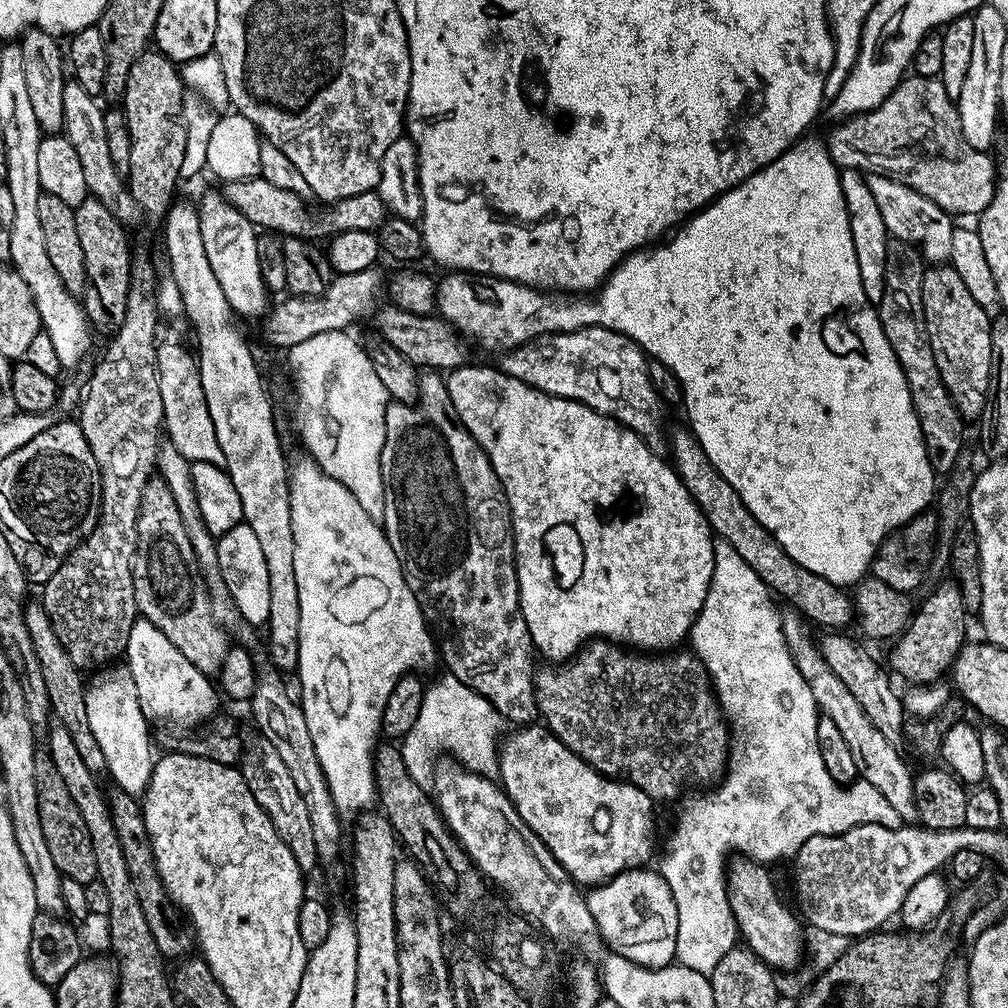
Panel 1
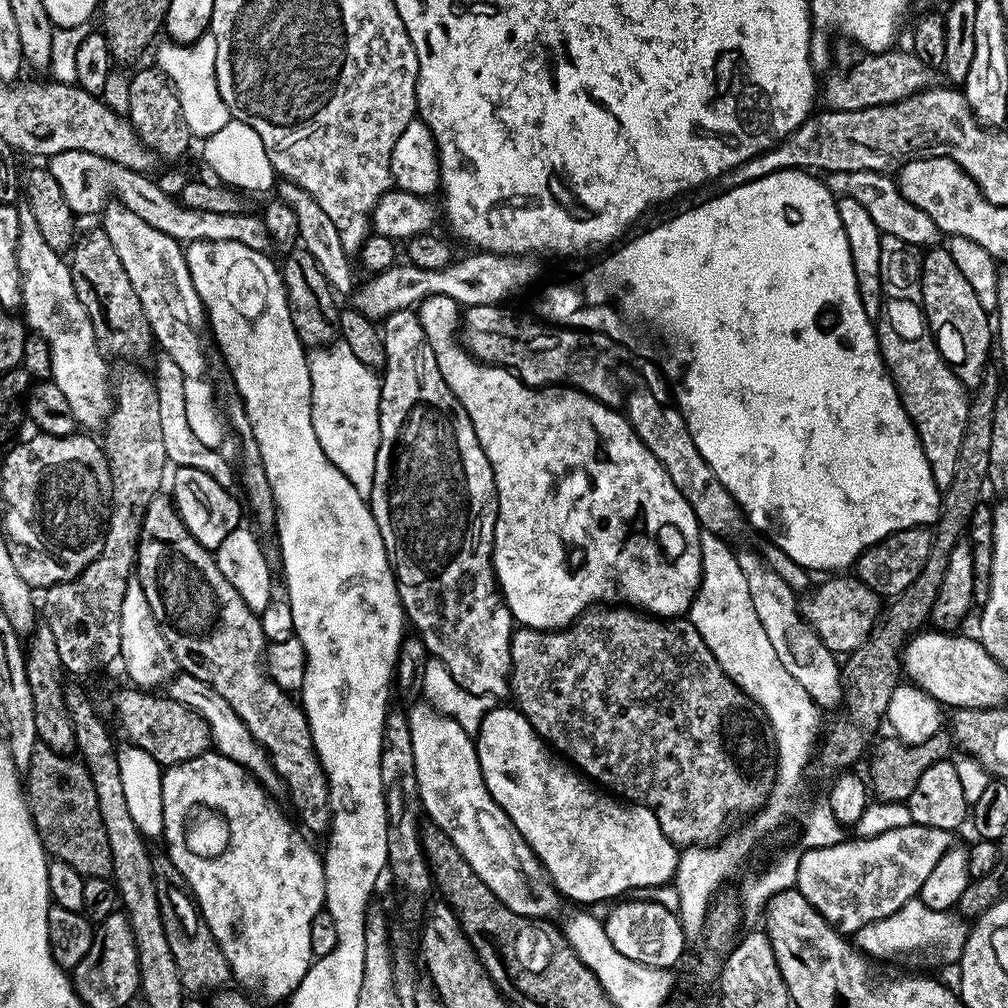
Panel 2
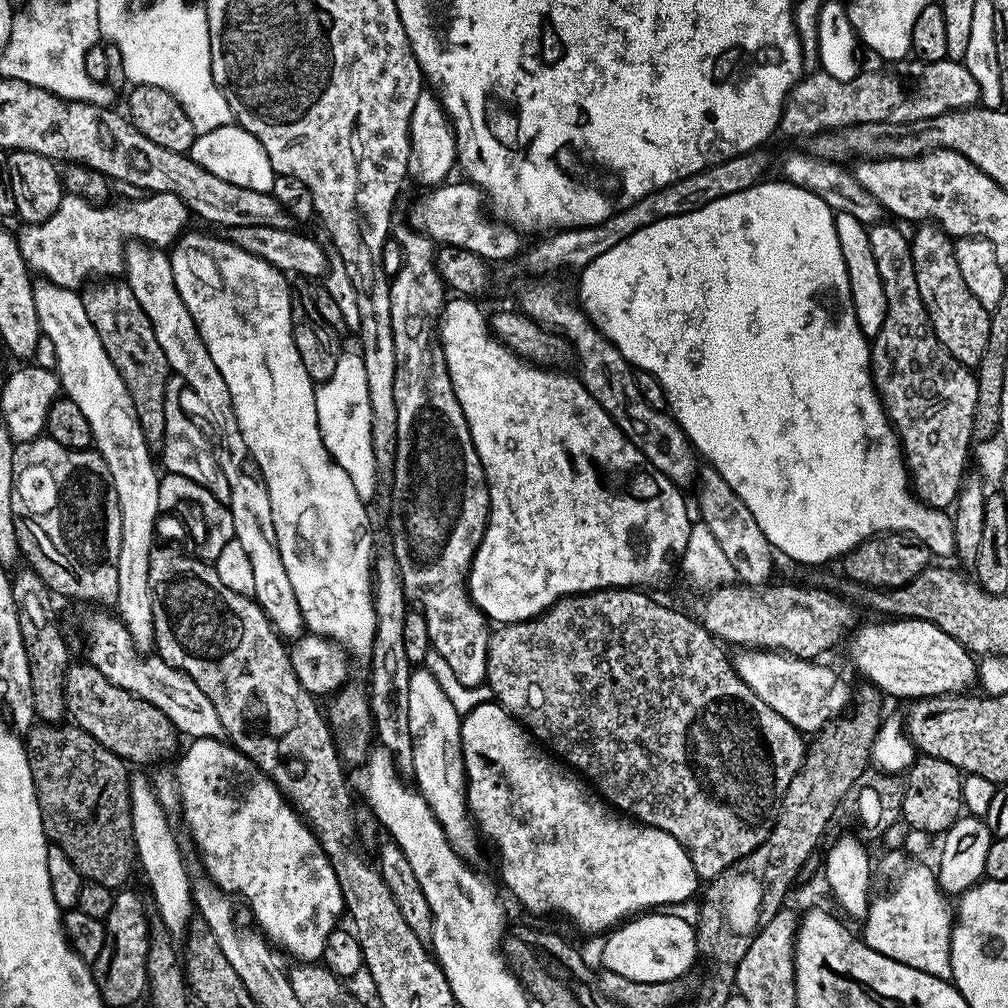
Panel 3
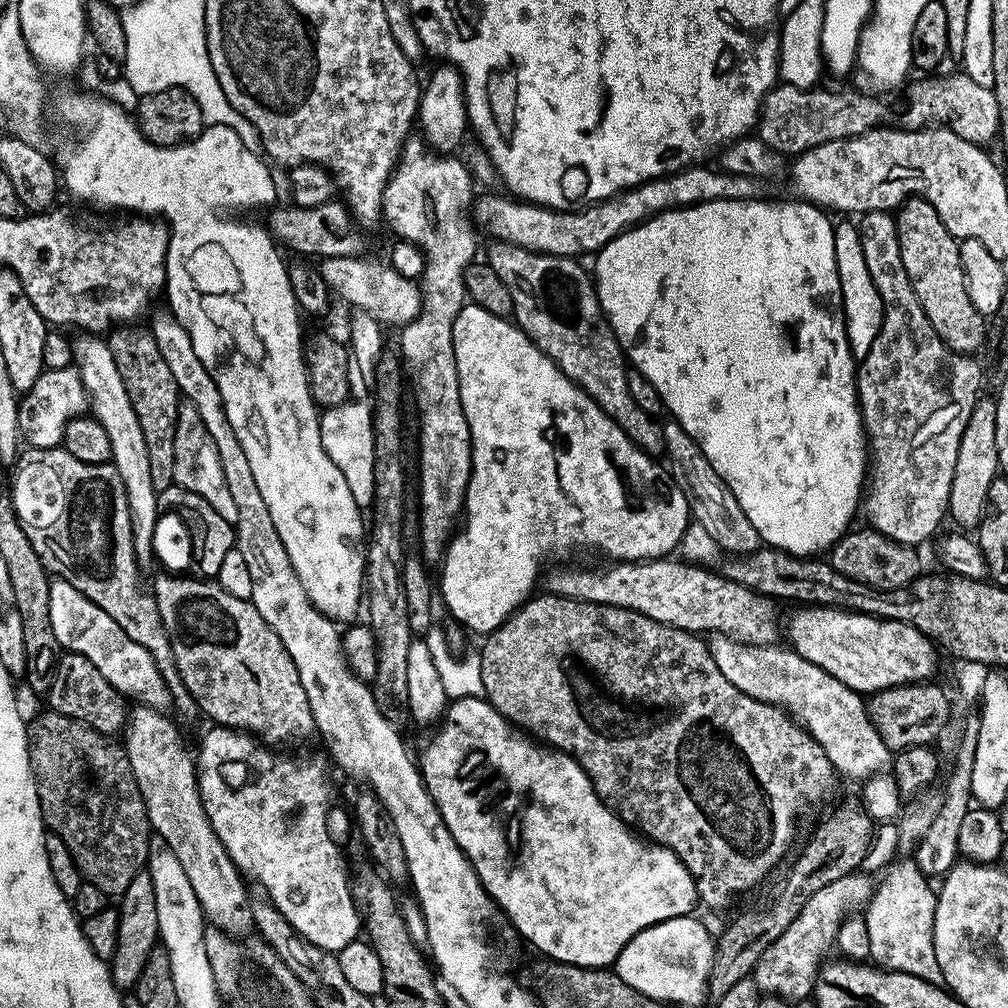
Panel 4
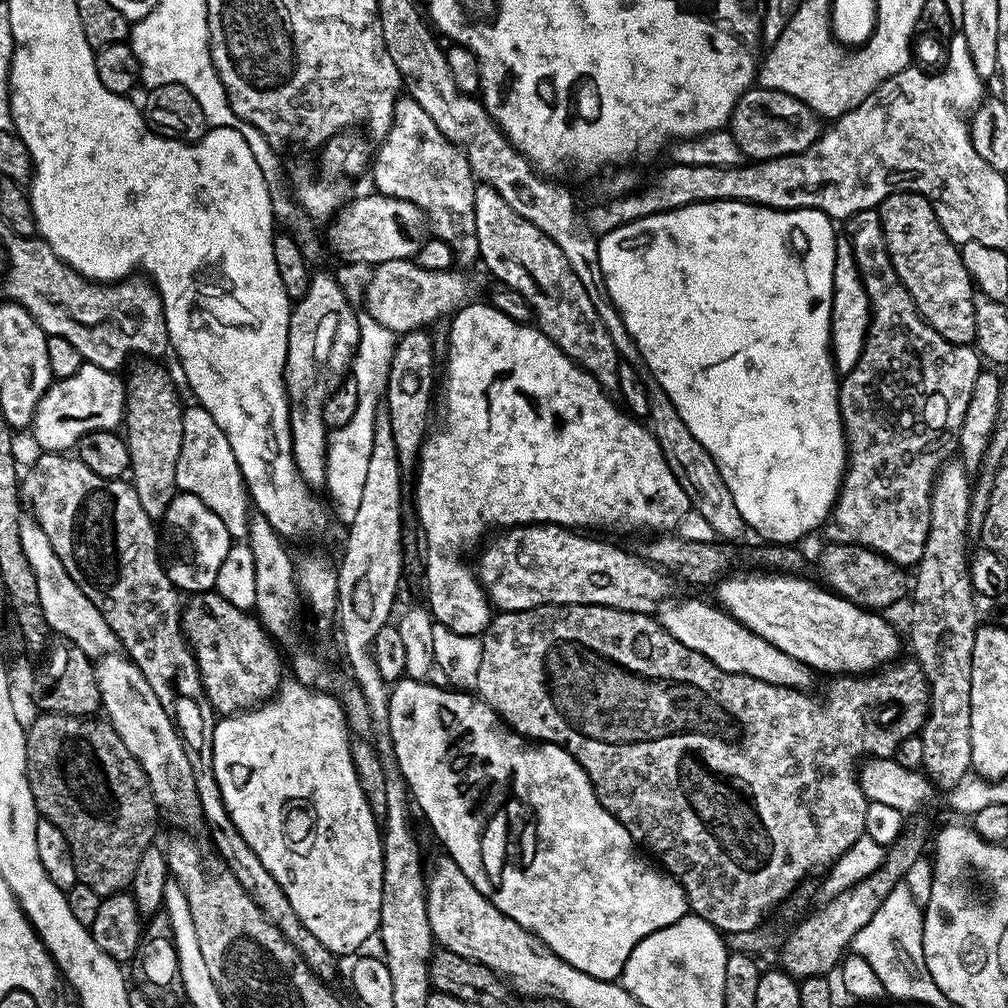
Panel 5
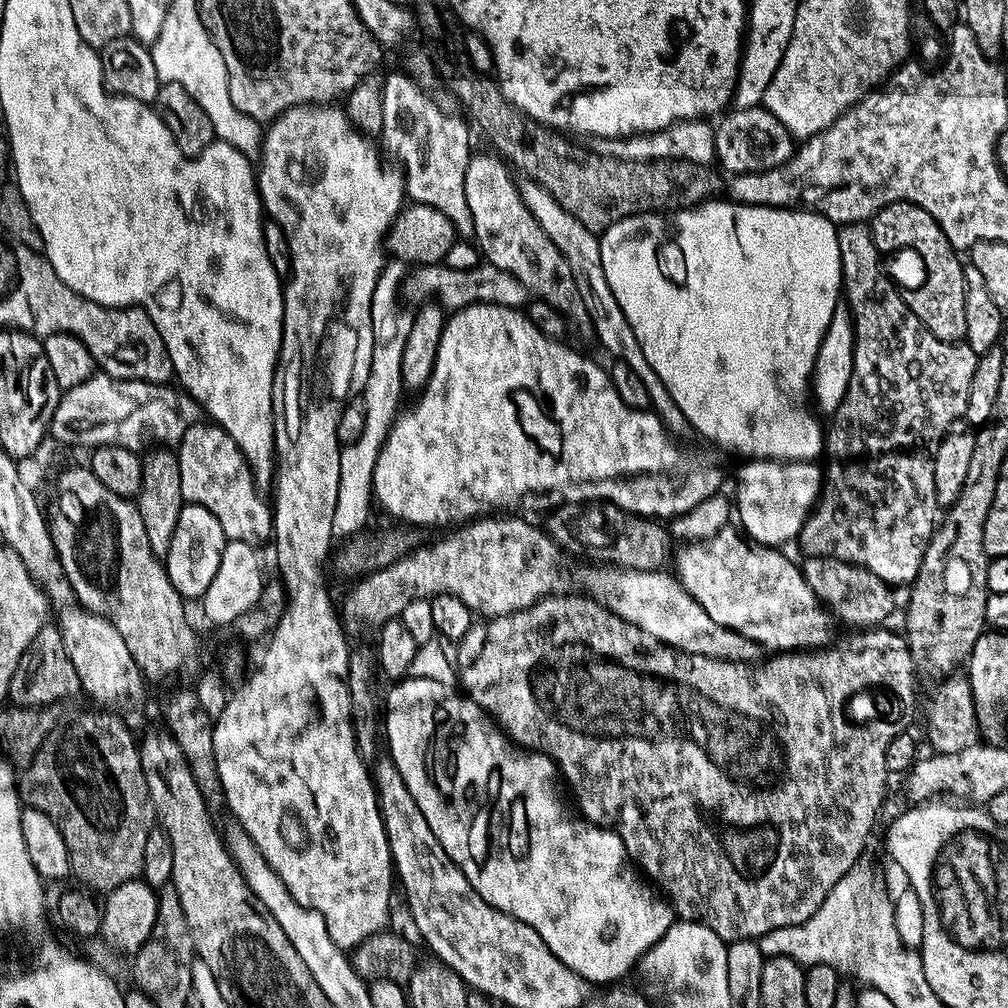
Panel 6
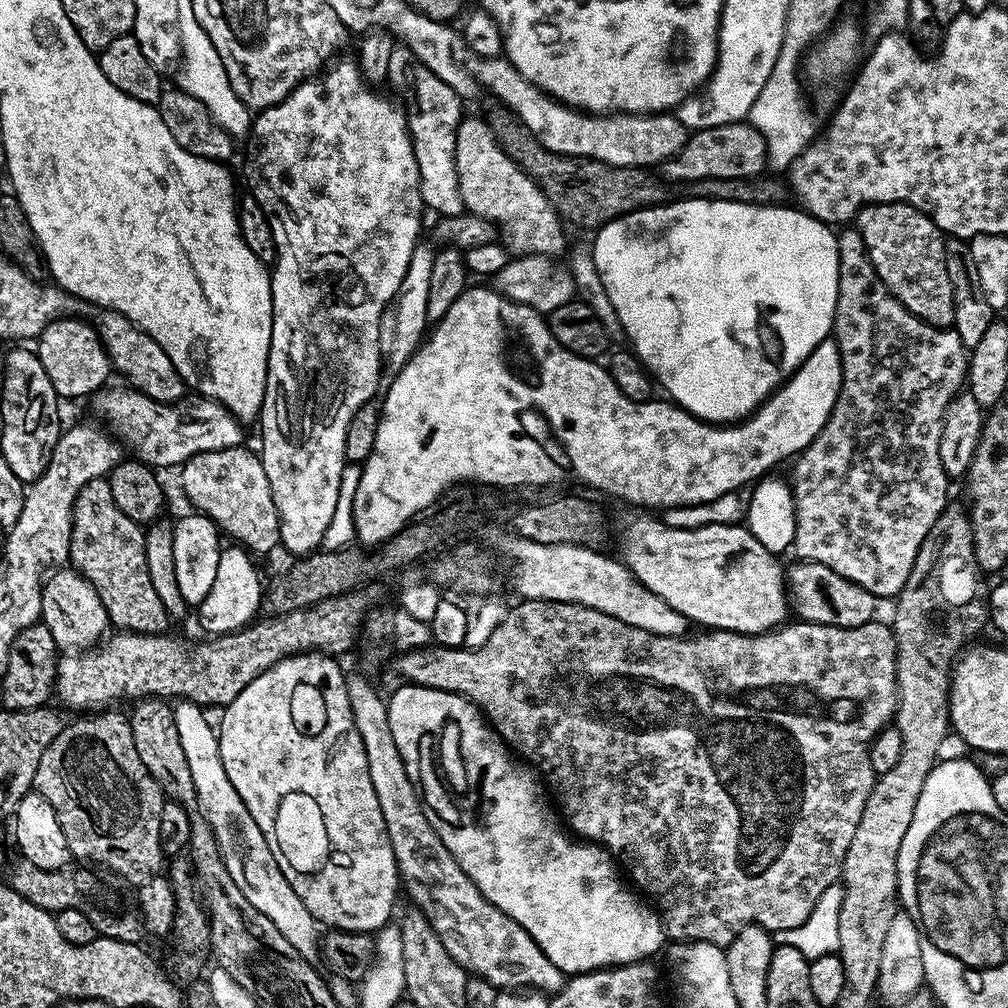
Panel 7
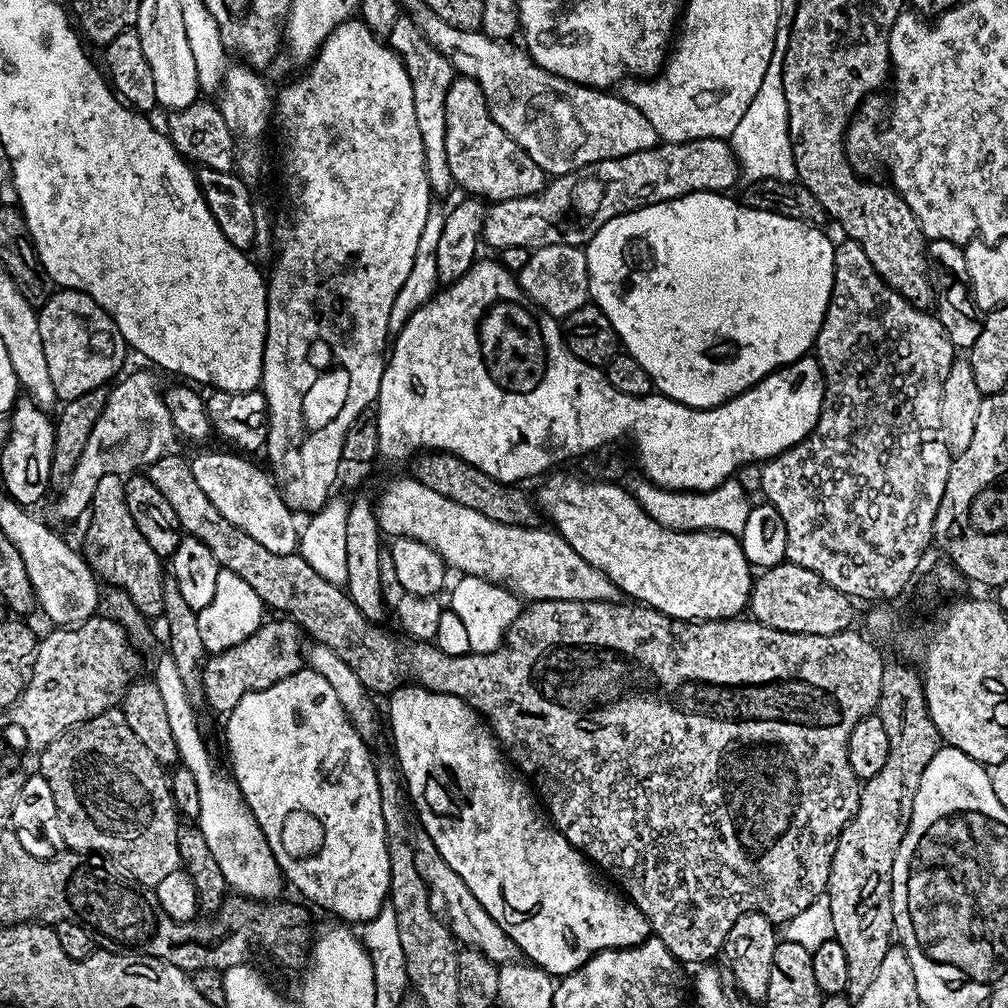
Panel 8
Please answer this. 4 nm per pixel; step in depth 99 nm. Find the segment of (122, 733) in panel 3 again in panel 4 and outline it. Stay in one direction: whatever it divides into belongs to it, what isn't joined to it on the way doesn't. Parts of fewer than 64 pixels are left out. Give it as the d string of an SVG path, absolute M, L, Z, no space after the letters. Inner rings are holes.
M77 652L65 653L59 659L46 699L51 711L81 721L104 736L115 737L127 725L128 705L123 693L111 686L88 658Z

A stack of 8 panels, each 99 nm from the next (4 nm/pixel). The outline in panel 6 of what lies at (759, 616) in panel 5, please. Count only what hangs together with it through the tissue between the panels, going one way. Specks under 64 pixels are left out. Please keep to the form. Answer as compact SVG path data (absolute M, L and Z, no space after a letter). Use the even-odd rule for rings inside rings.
M739 527L723 528L709 540L693 540L675 553L674 575L687 592L718 622L730 630L740 632L756 644L768 650L795 652L797 650L816 650L833 639L833 617L820 599L810 590L799 563L795 564L788 556L783 556L776 546L769 546L749 538Z

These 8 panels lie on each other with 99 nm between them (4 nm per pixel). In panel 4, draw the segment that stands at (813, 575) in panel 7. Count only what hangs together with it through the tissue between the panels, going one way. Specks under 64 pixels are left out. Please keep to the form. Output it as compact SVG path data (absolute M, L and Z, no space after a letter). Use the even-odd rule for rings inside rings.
M871 526L849 530L832 545L830 563L834 570L855 582L866 586L881 588L906 587L913 579L921 575L920 556L915 547L899 544L889 536L883 536Z

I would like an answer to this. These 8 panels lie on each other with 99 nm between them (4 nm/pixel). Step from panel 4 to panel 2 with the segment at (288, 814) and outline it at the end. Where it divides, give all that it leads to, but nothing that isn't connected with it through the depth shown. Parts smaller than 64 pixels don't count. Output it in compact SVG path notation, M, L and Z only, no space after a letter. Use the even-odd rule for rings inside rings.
M209 750L200 757L190 758L178 765L170 765L163 769L162 778L162 814L164 815L163 843L168 843L168 856L180 876L192 887L192 896L200 907L199 915L209 924L214 938L224 949L231 968L231 975L245 984L243 987L260 988L270 1000L287 1001L295 988L300 985L306 970L314 959L311 950L311 923L321 909L325 907L324 898L324 861L321 853L316 852L304 841L305 833L295 823L288 821L288 816L279 808L277 801L269 796L264 786L256 781L252 773L247 772L238 762L226 758L221 752Z

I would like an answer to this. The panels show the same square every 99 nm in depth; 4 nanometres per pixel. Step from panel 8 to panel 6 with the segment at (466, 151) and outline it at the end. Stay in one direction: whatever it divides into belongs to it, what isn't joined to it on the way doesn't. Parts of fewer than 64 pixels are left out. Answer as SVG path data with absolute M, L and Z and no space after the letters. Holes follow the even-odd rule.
M473 155L466 166L466 203L470 205L470 218L474 222L472 236L476 247L487 263L508 271L528 294L561 312L569 325L590 325L590 314L586 314L566 258L520 200L517 181L512 181L513 173L505 161L499 155L491 155Z

